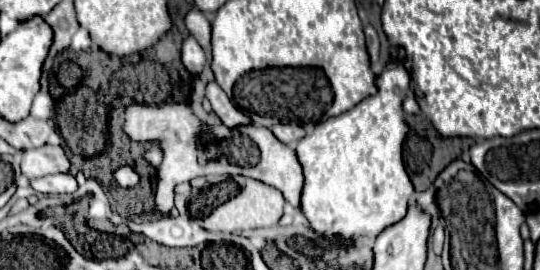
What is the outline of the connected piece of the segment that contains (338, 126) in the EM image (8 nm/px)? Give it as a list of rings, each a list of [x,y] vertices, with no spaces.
[[[399,49],[383,75],[377,77],[379,93],[365,97],[359,105],[345,113],[315,125],[313,133],[305,135],[295,149],[305,177],[301,191],[301,213],[317,237],[325,237],[337,245],[355,241],[357,237],[377,237],[383,229],[395,225],[407,213],[407,201],[413,193],[413,185],[403,165],[403,139],[409,131],[401,111],[401,101],[409,89],[409,71],[403,67],[403,57],[405,53]]]

